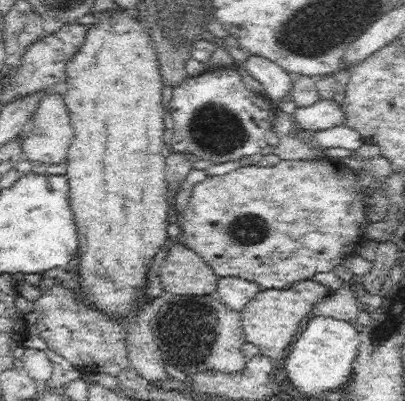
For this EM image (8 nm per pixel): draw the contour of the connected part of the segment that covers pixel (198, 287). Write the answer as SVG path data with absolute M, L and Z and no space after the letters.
M179 240L173 242L160 267L160 282L165 293L176 295L217 294L218 275L201 256Z

